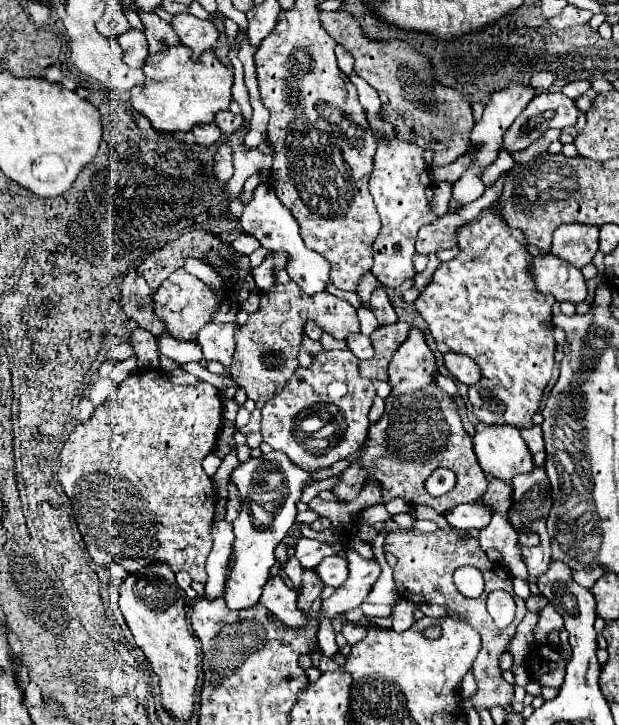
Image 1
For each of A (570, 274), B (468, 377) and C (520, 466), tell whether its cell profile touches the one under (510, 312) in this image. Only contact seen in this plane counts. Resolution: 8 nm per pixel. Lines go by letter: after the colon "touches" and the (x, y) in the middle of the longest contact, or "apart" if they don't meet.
A: touches (536, 284)
B: touches (474, 361)
C: touches (498, 423)

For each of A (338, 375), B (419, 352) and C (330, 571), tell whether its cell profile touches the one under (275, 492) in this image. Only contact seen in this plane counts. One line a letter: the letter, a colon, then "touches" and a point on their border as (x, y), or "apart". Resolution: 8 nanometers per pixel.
A: touches (306, 470)
B: touches (345, 468)
C: apart

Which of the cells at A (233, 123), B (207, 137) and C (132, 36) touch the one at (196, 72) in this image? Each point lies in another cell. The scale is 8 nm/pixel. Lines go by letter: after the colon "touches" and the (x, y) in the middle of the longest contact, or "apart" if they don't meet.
A: touches (217, 111)
B: touches (201, 123)
C: touches (145, 61)

